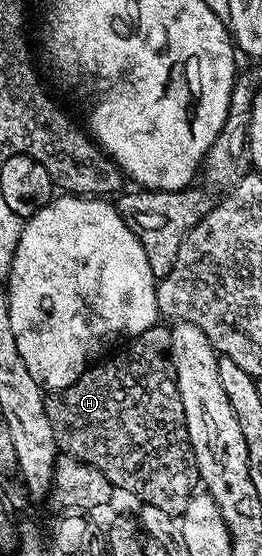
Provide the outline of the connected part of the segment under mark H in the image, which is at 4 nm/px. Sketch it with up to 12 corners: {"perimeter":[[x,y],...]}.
{"perimeter":[[157,324],[45,397],[65,457],[181,516],[200,479]]}

